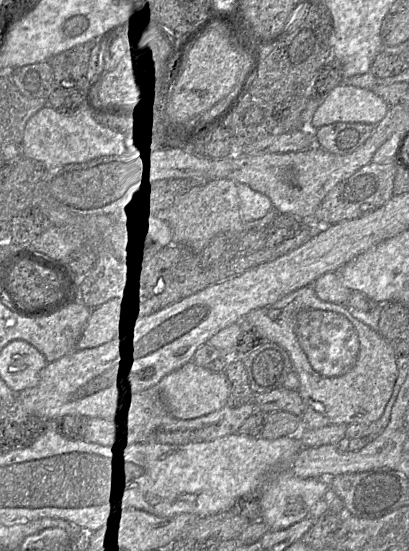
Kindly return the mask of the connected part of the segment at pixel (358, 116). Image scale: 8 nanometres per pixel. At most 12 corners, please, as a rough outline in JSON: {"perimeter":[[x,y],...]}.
{"perimeter":[[341,83],[311,124],[377,125],[389,107],[372,90]]}

